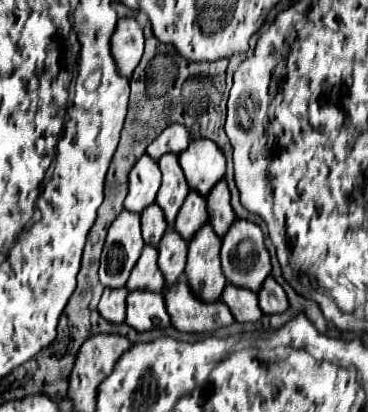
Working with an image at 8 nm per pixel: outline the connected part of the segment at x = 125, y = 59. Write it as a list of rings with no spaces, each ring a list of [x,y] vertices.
[[[121,17],[111,37],[111,51],[117,61],[119,73],[131,77],[143,55],[143,27],[135,17]]]

